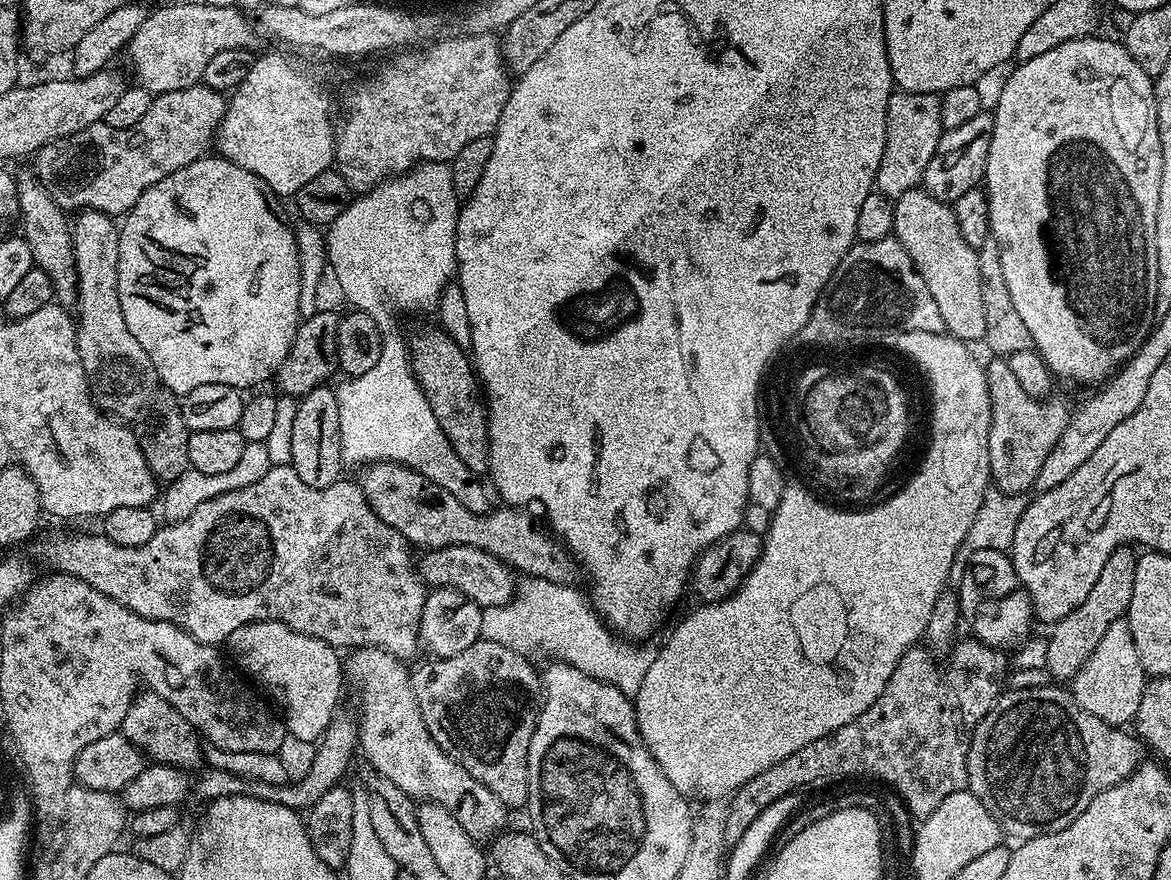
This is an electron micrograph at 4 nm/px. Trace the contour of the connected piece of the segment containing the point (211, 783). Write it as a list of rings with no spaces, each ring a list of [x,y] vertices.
[[[343,714],[332,717],[330,726],[324,731],[316,744],[316,753],[312,769],[300,780],[292,780],[283,784],[271,784],[270,782],[258,782],[248,780],[238,774],[230,774],[226,770],[205,767],[200,771],[192,771],[186,768],[175,768],[165,764],[149,763],[130,786],[126,786],[122,793],[122,803],[129,813],[142,810],[154,810],[154,806],[185,806],[184,804],[200,804],[207,806],[218,798],[230,798],[231,796],[253,796],[266,802],[281,804],[287,808],[307,810],[326,794],[326,790],[337,787],[340,780],[348,772],[352,764],[352,755],[358,752],[358,724]]]

